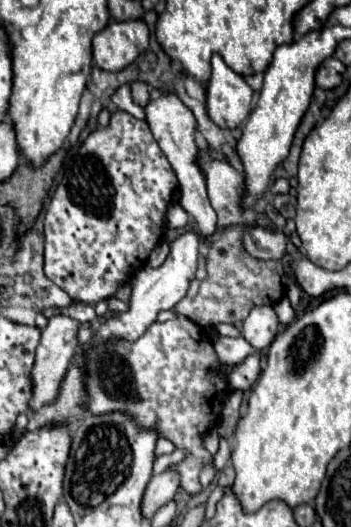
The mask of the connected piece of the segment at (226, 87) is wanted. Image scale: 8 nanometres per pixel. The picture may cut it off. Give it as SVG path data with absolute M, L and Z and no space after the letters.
M212 55L212 75L206 85L206 111L218 127L236 129L252 109L254 91L224 59Z

